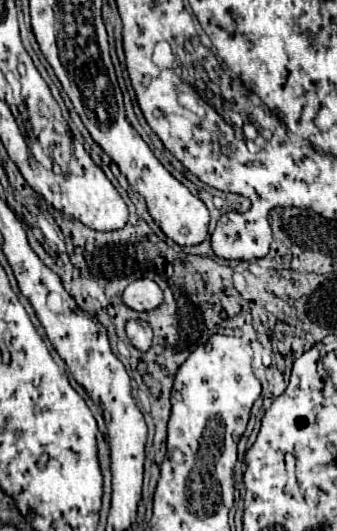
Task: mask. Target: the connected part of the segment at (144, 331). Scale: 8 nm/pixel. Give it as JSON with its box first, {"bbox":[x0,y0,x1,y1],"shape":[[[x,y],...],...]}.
{"bbox":[125,319,153,351],"shape":[[[131,319],[127,321],[125,325],[125,333],[127,333],[127,339],[131,341],[131,345],[139,351],[147,351],[151,347],[151,339],[153,339],[153,333],[151,333],[151,327],[141,321],[141,319]]]}

